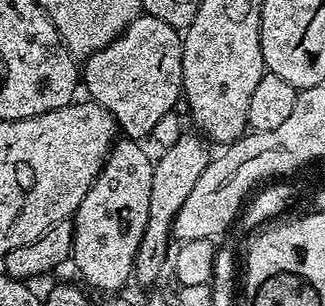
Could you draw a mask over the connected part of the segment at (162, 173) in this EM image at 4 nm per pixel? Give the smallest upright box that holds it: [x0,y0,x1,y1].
[134,131,213,285]

